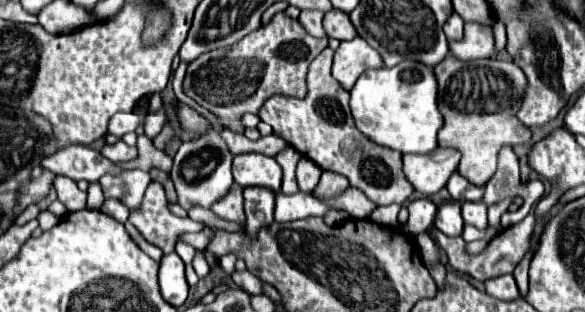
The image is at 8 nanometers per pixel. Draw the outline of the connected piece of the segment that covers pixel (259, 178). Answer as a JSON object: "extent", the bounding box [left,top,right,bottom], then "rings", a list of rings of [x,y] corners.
{"extent":[233,153,281,191],"rings":[[[243,153],[233,159],[233,177],[241,187],[257,185],[273,191],[281,189],[281,167],[273,157],[261,153]]]}

